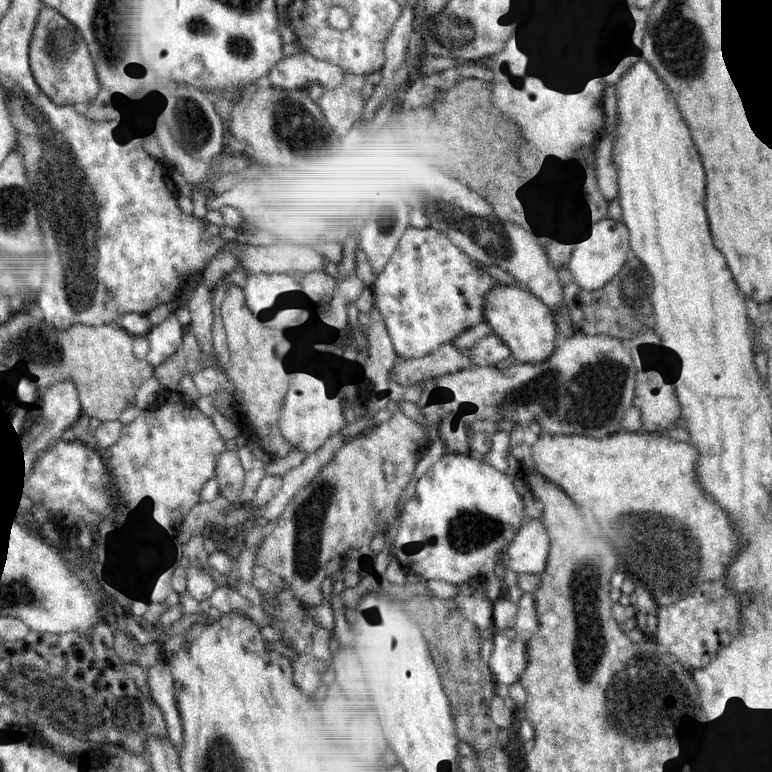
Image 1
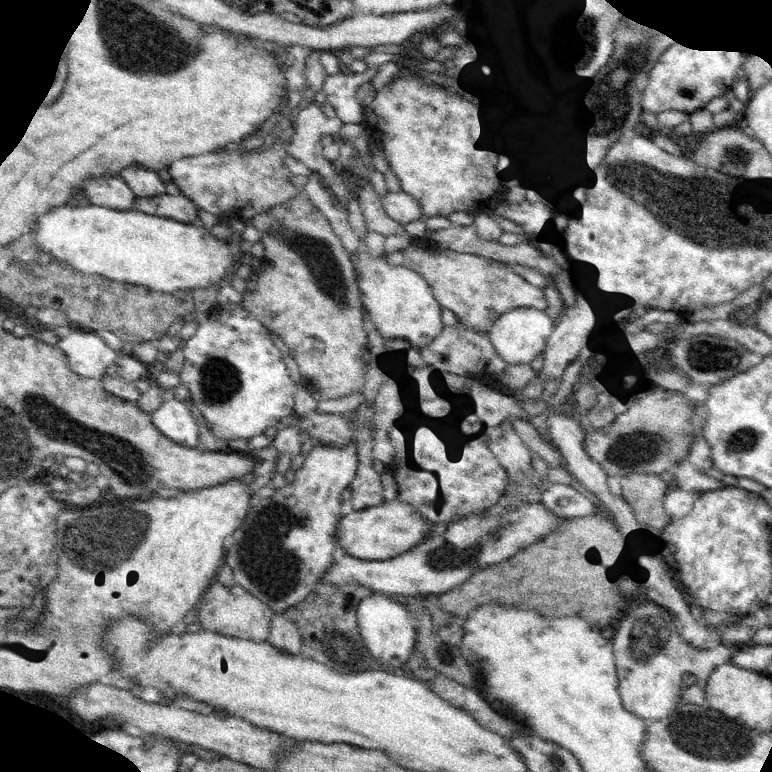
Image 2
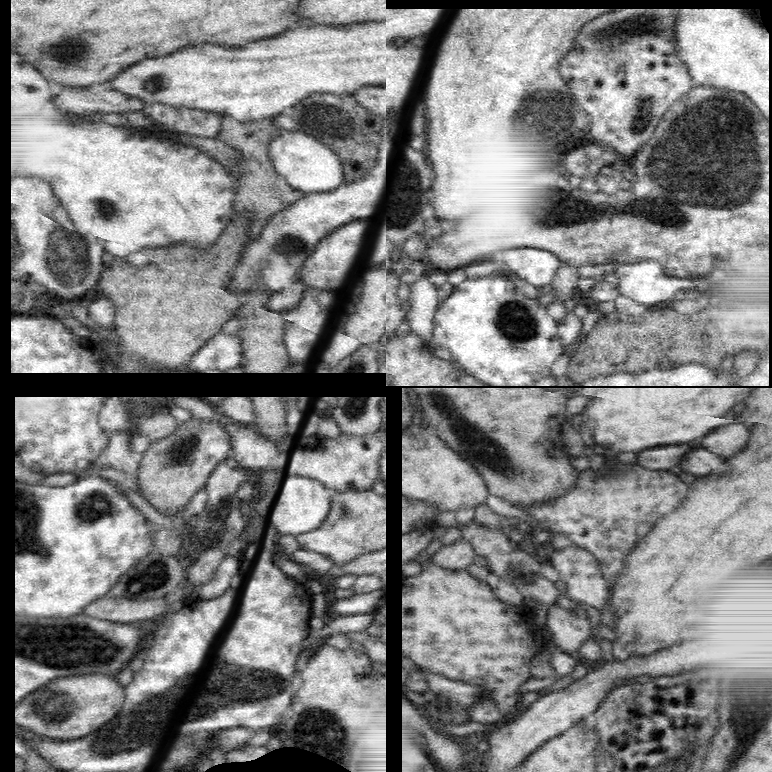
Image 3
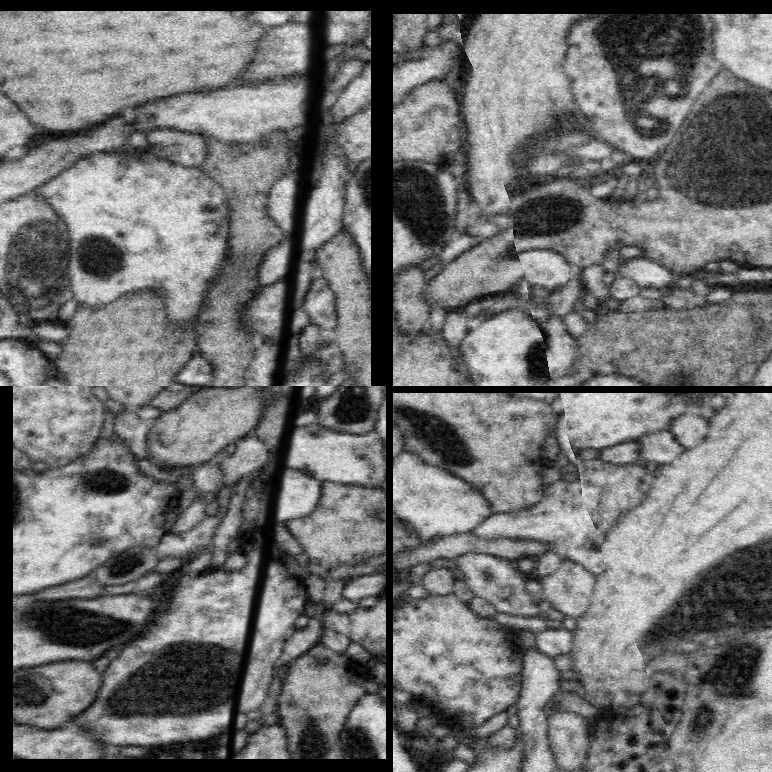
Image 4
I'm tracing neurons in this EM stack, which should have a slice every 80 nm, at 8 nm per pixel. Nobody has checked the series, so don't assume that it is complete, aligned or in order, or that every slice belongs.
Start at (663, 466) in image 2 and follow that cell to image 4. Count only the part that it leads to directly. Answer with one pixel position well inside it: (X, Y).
(197, 430)

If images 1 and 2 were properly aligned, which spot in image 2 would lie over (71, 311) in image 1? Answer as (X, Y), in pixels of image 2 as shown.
(614, 157)

